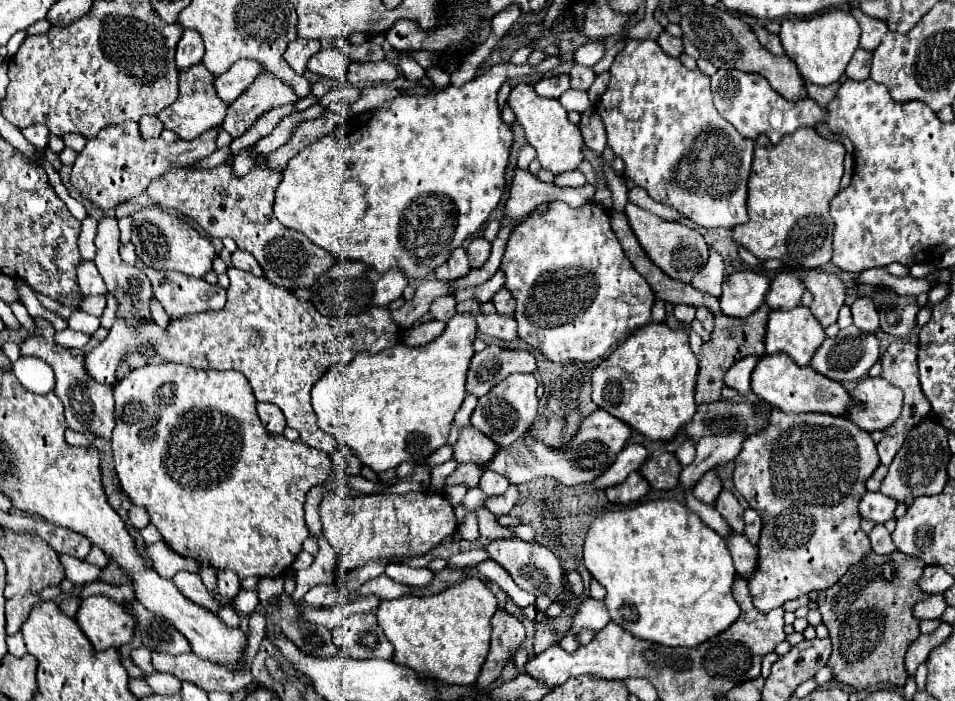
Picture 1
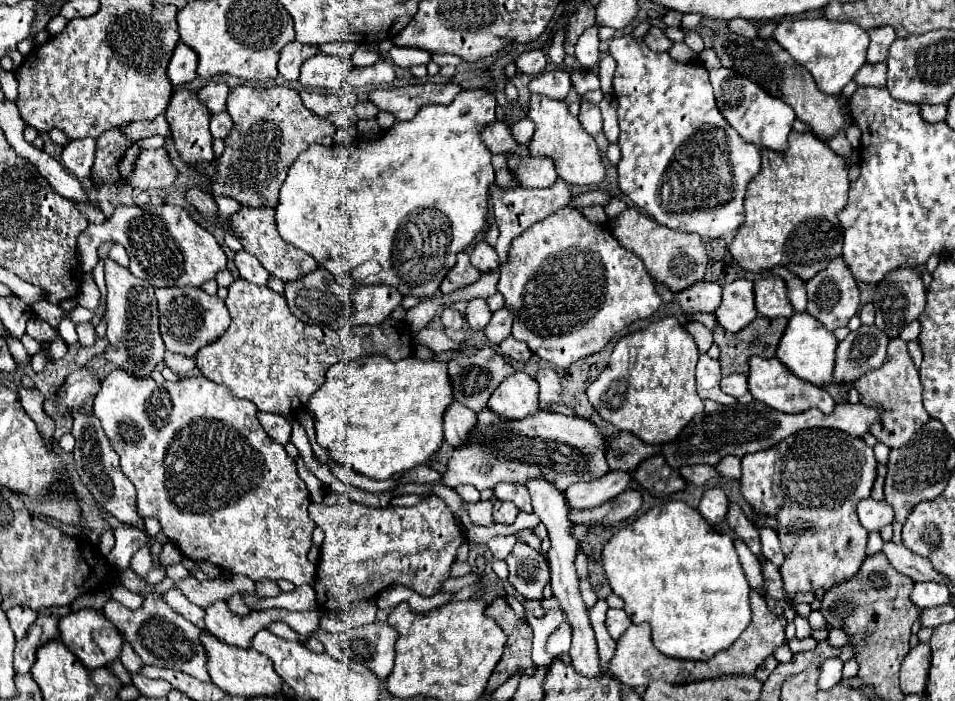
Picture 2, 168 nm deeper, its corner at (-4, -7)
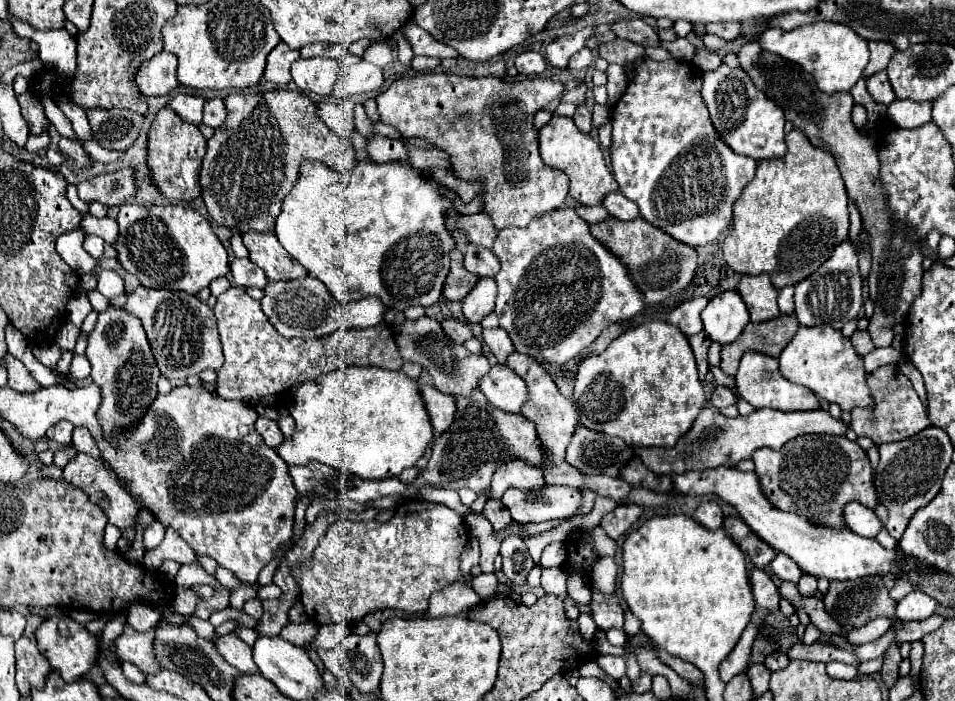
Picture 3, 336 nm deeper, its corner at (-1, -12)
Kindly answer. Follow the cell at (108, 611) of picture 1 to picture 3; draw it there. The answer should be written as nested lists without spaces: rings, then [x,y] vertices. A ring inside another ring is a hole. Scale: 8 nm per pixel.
[[[67,616],[47,618],[43,624],[37,626],[35,640],[37,640],[39,652],[51,664],[51,670],[57,672],[65,682],[75,682],[75,680],[83,678],[89,672],[89,668],[97,662],[97,656],[99,656],[97,638],[93,634],[89,634],[81,624],[77,624],[75,620],[71,620]]]

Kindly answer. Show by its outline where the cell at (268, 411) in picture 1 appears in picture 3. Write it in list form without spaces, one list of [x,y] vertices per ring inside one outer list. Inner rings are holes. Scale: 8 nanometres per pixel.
[[[259,416],[257,422],[255,422],[255,430],[261,434],[263,442],[265,442],[267,446],[271,446],[271,448],[277,448],[279,442],[283,442],[283,434],[281,434],[277,422],[271,420],[271,418]]]

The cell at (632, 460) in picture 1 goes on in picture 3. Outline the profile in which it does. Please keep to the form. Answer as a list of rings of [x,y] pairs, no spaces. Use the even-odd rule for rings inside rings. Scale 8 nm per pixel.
[[[545,486],[539,492],[525,492],[519,488],[507,488],[501,502],[505,504],[505,508],[511,512],[511,518],[525,524],[525,522],[545,522],[545,520],[565,520],[575,516],[577,508],[581,506],[581,492],[575,488],[567,488],[567,486]]]

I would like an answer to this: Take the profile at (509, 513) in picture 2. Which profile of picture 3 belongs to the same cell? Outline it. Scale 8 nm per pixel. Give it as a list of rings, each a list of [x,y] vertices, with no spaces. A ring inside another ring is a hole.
[[[487,500],[483,514],[493,524],[495,530],[503,530],[503,526],[507,526],[507,522],[511,522],[509,510],[501,504],[501,500]]]

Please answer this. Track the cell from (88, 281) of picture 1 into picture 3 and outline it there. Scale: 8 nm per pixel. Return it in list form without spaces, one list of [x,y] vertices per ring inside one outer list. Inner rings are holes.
[[[74,354],[72,359],[69,376],[74,379],[85,379],[90,376],[91,365],[87,357],[79,354]]]

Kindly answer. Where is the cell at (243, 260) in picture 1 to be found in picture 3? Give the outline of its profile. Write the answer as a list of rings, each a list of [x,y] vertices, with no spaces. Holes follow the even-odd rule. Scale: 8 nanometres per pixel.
[[[235,258],[231,262],[231,274],[233,274],[233,282],[237,286],[253,286],[253,288],[265,288],[267,284],[267,276],[265,272],[255,266],[249,258]]]

